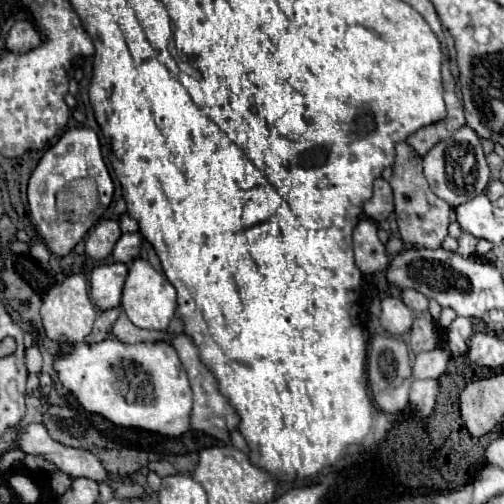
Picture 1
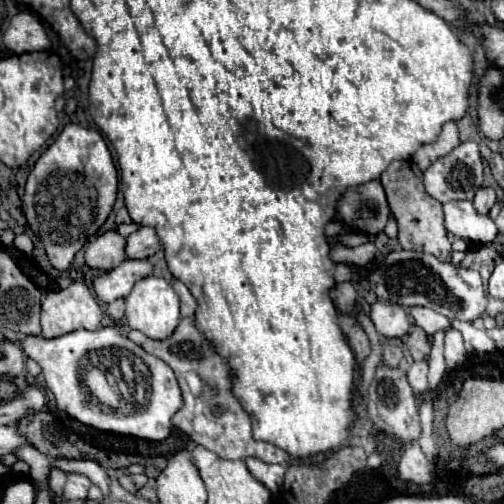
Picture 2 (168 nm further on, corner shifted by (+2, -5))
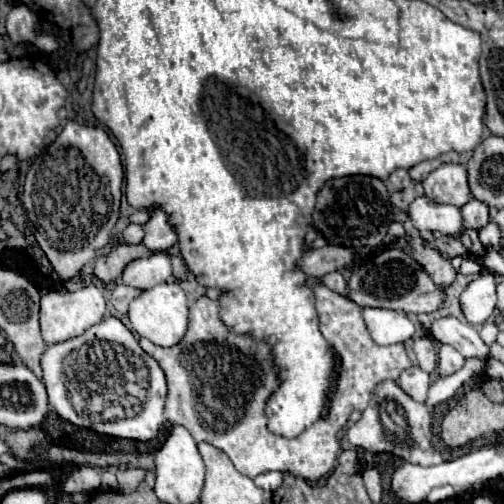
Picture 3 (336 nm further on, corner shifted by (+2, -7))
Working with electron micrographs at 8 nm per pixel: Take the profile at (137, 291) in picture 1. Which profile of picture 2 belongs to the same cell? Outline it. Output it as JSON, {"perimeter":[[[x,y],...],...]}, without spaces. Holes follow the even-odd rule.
{"perimeter":[[[158,276],[140,278],[134,284],[132,292],[126,296],[126,324],[134,330],[140,330],[148,338],[164,340],[174,332],[178,322],[180,322],[180,300],[172,286]]]}

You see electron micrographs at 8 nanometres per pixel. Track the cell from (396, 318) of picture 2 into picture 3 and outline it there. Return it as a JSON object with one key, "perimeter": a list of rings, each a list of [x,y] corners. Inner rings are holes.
{"perimeter":[[[364,308],[362,316],[376,344],[390,346],[406,342],[408,338],[414,336],[414,324],[404,312],[386,310],[386,308]]]}

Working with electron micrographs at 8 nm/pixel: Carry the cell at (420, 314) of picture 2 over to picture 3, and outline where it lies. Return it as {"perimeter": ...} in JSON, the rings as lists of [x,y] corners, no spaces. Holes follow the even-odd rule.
{"perimeter":[[[438,318],[432,322],[428,332],[436,342],[454,346],[464,358],[478,358],[484,362],[490,360],[490,348],[482,342],[474,326],[464,324],[458,318]]]}

